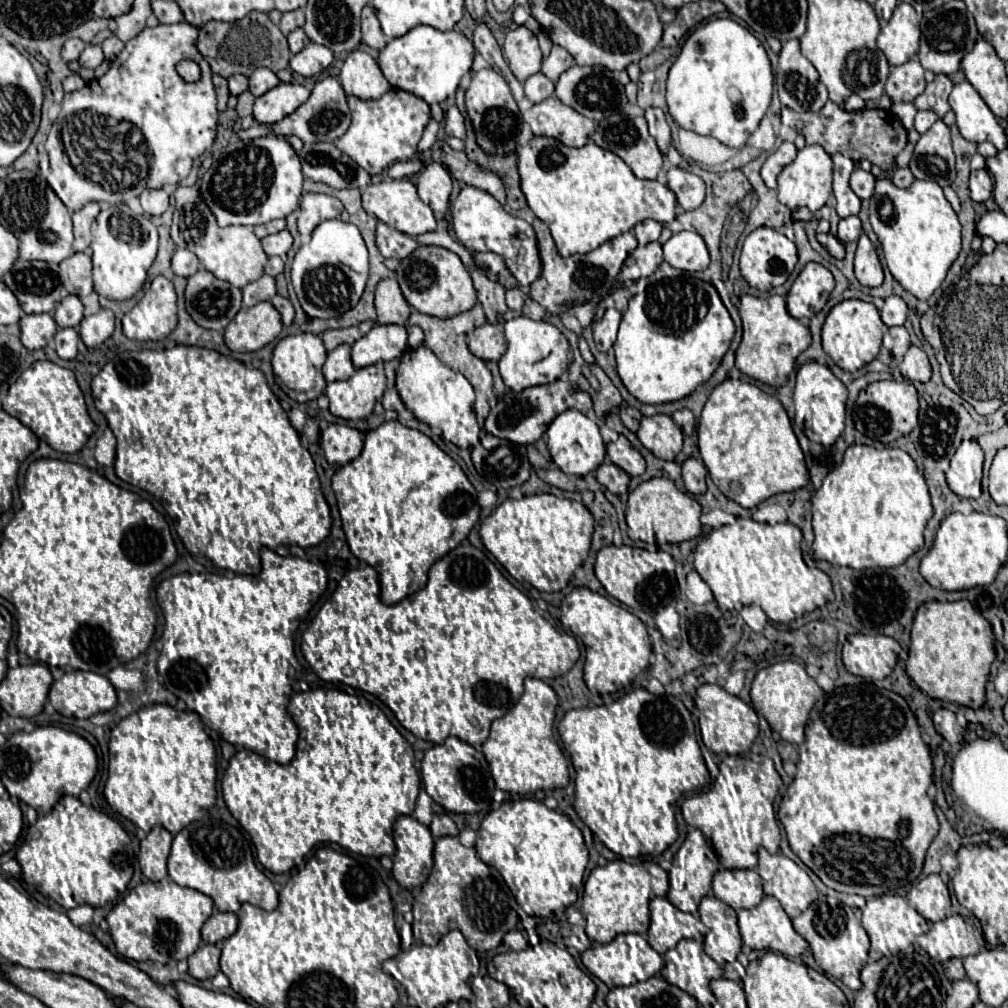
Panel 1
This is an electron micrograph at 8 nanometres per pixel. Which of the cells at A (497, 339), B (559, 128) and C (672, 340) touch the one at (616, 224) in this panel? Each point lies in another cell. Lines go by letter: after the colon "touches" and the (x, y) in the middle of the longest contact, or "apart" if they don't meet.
A: apart
B: touches (561, 141)
C: apart

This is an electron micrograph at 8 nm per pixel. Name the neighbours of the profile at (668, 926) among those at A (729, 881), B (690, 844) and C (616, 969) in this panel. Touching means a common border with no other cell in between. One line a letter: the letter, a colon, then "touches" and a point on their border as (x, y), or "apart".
A: apart
B: touches (680, 909)
C: touches (652, 947)

